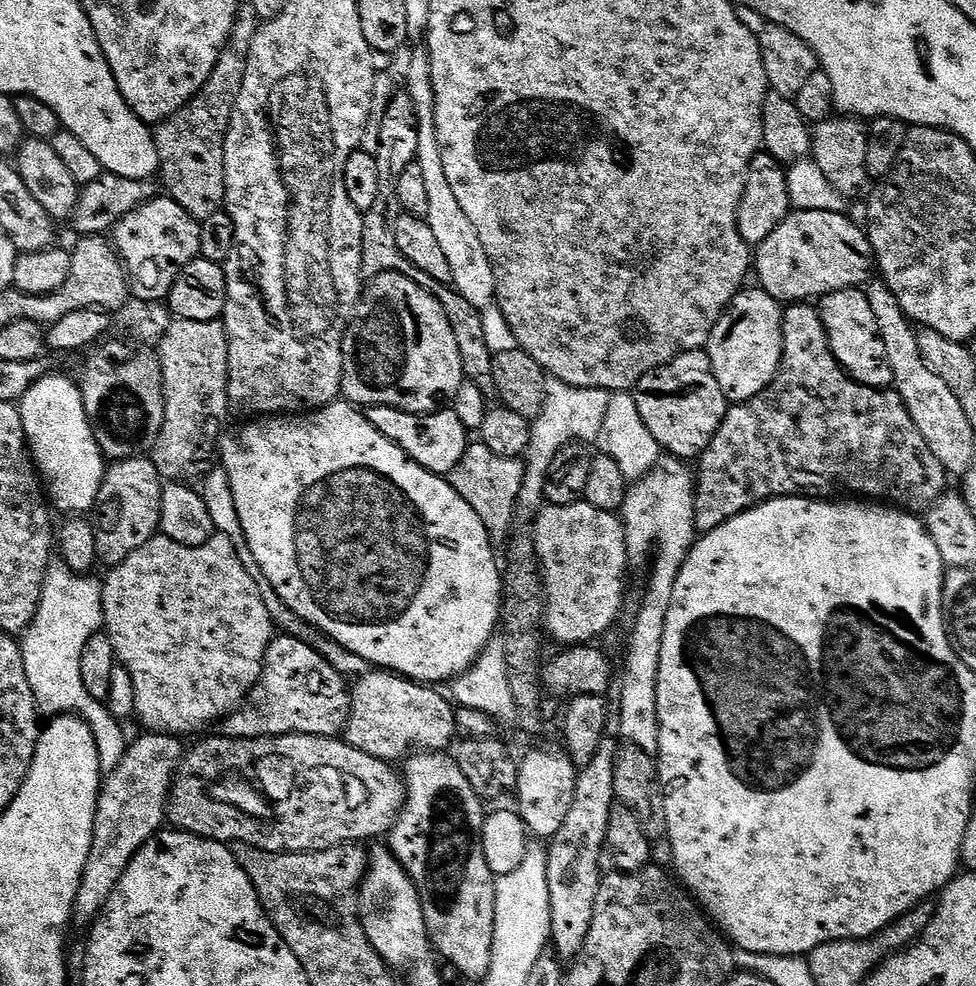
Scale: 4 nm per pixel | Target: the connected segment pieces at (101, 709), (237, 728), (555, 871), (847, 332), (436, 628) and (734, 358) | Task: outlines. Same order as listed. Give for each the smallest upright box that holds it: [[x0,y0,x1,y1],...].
[[19,566,126,773],[222,636,349,740],[546,746,617,958],[818,290,893,390],[218,402,500,686],[728,290,786,402]]

